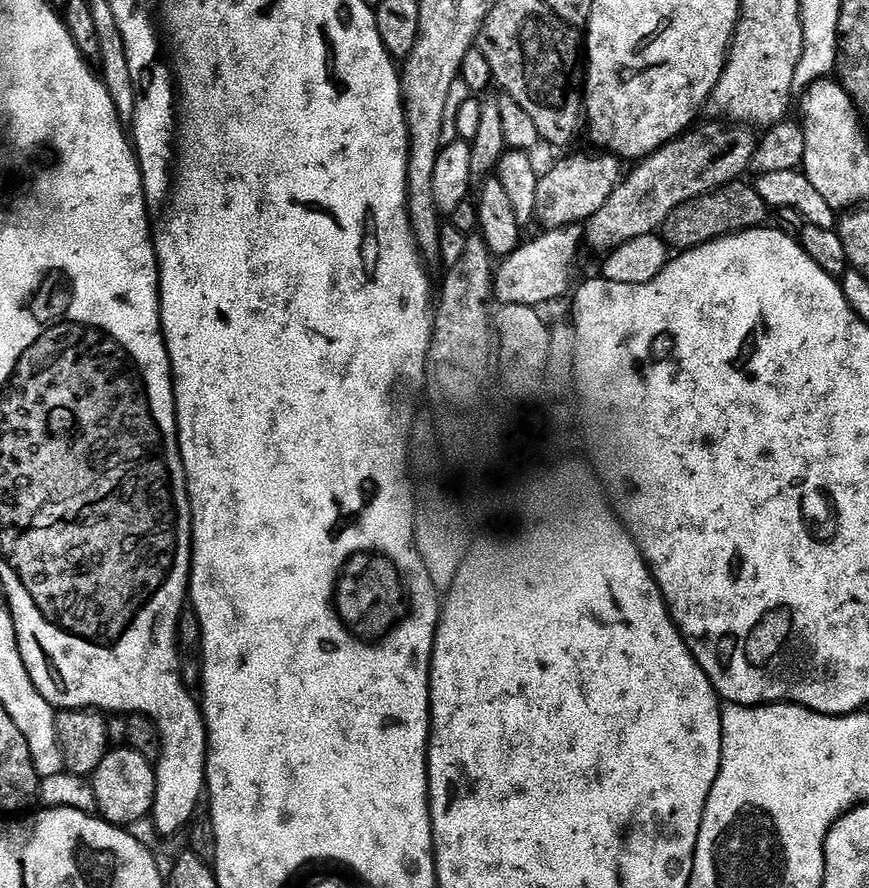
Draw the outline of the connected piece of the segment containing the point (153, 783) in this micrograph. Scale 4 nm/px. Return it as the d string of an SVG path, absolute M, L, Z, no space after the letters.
M113 747L104 755L98 770L92 773L90 783L98 802L99 815L109 824L129 826L150 816L158 791L158 772L153 764L146 762L146 758L142 758L142 754L133 748L119 747Z

